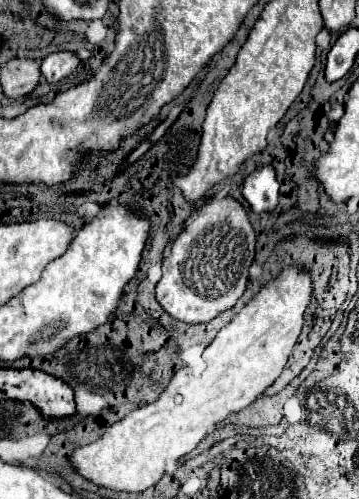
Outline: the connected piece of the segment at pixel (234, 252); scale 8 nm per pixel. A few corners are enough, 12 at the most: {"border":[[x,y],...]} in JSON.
{"border":[[209,200],[165,250],[157,302],[209,322],[247,286],[255,232]]}

